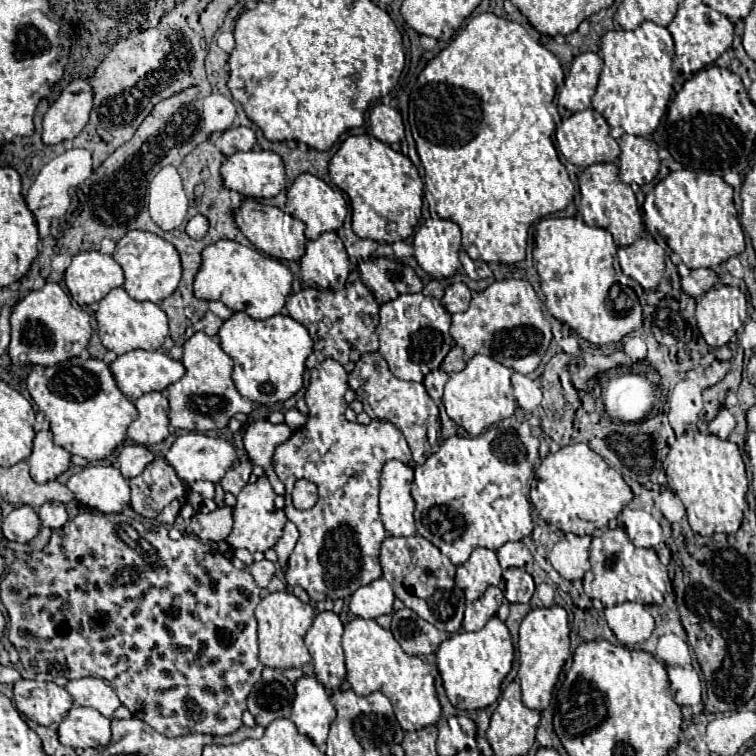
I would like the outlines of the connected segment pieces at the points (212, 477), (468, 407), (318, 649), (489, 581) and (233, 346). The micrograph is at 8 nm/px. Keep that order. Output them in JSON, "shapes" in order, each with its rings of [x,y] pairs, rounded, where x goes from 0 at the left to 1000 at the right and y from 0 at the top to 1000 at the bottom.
{"shapes":[[[[250,570],[245,575],[237,575],[231,581],[231,586],[226,589],[224,599],[221,599],[221,610],[229,615],[229,620],[234,623],[234,628],[253,642],[255,636],[292,636],[295,628],[303,623],[303,618],[311,610],[311,591],[292,581],[292,578],[276,578],[271,573],[261,573],[261,570]]],[[[628,470],[612,491],[594,496],[594,504],[586,520],[586,536],[591,541],[591,549],[623,575],[634,575],[652,560],[676,552],[681,544],[676,496],[679,491],[657,480],[655,475],[644,470]]],[[[440,808],[419,811],[411,832],[403,840],[403,853],[414,866],[417,896],[433,911],[448,909],[456,896],[451,840],[454,840],[454,824],[448,813]]],[[[631,724],[618,739],[618,745],[604,750],[602,771],[615,782],[618,795],[628,795],[642,784],[644,776],[660,774],[663,758],[665,755],[663,755],[655,729]]],[[[313,411],[300,425],[295,425],[290,435],[290,451],[295,464],[303,467],[311,480],[308,507],[321,525],[343,536],[364,536],[398,515],[403,475],[411,467],[414,451],[406,435],[388,425],[388,419],[361,417],[351,425],[340,425],[327,414]]]]}

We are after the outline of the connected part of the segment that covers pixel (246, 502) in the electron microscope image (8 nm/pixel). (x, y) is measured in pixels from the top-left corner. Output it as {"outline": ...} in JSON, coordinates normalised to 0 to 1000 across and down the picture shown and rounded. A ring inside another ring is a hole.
{"outline":[[[343,631],[340,639],[327,639],[321,644],[321,649],[313,655],[313,668],[308,671],[308,684],[311,684],[308,702],[300,710],[300,718],[308,726],[327,726],[332,731],[353,729],[369,716],[380,684],[372,673],[364,671],[361,663],[364,663],[364,652],[361,652],[361,644],[353,636],[353,631]]]}

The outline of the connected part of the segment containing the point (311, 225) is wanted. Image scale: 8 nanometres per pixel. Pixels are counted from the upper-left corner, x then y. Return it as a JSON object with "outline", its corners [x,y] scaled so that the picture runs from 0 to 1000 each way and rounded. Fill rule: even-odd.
{"outline":[[[398,229],[388,245],[380,250],[380,271],[377,279],[388,284],[390,290],[398,290],[403,295],[403,313],[419,316],[430,306],[446,306],[451,303],[456,284],[459,284],[459,266],[451,253],[438,250],[430,239],[411,229]]]}

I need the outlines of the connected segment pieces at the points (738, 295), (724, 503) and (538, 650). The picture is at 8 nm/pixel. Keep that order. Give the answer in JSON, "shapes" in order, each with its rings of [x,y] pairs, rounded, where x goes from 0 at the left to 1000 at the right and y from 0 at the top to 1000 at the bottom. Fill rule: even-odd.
{"shapes":[[[[946,377],[922,398],[919,422],[935,456],[962,456],[988,422],[985,388],[978,380]]],[[[922,567],[906,570],[901,578],[896,578],[893,589],[888,591],[877,620],[882,626],[882,642],[896,652],[896,657],[903,663],[911,684],[911,694],[925,708],[943,708],[943,705],[972,705],[983,687],[983,673],[989,665],[985,663],[991,636],[985,626],[985,612],[980,604],[980,597],[967,583],[954,583],[951,578],[943,578],[938,573],[927,573]]],[[[739,800],[731,803],[708,803],[702,806],[687,829],[687,898],[689,898],[689,917],[692,930],[700,938],[718,940],[731,919],[731,909],[739,898],[742,882],[747,872],[755,866],[754,861],[754,825],[750,808]]]]}

